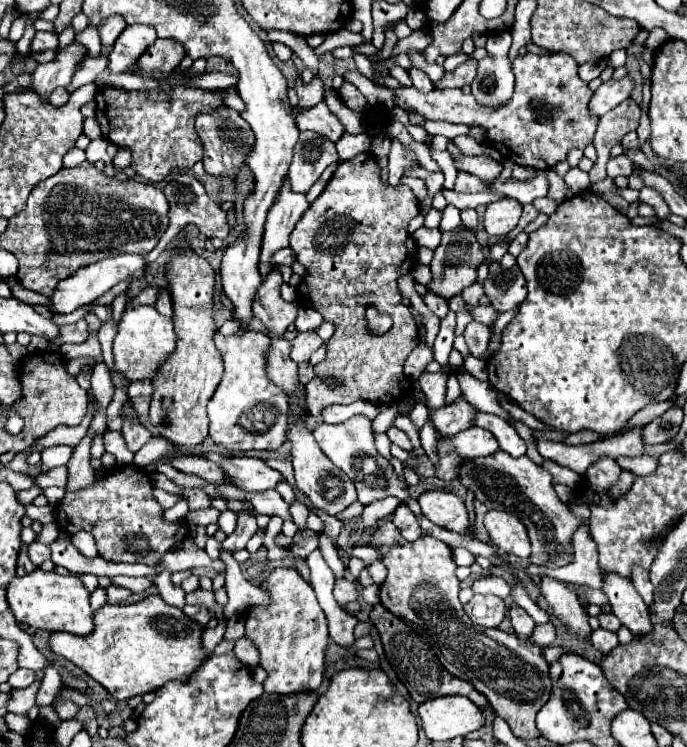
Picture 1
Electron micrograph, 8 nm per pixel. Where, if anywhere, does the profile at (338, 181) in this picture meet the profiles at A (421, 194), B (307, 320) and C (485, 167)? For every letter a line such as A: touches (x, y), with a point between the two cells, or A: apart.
A: touches (412, 192)
B: touches (314, 310)
C: apart

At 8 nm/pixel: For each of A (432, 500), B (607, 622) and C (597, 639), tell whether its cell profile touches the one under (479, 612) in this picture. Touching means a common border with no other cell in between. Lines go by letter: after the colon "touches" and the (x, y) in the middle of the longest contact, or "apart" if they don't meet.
A: apart
B: apart
C: apart

